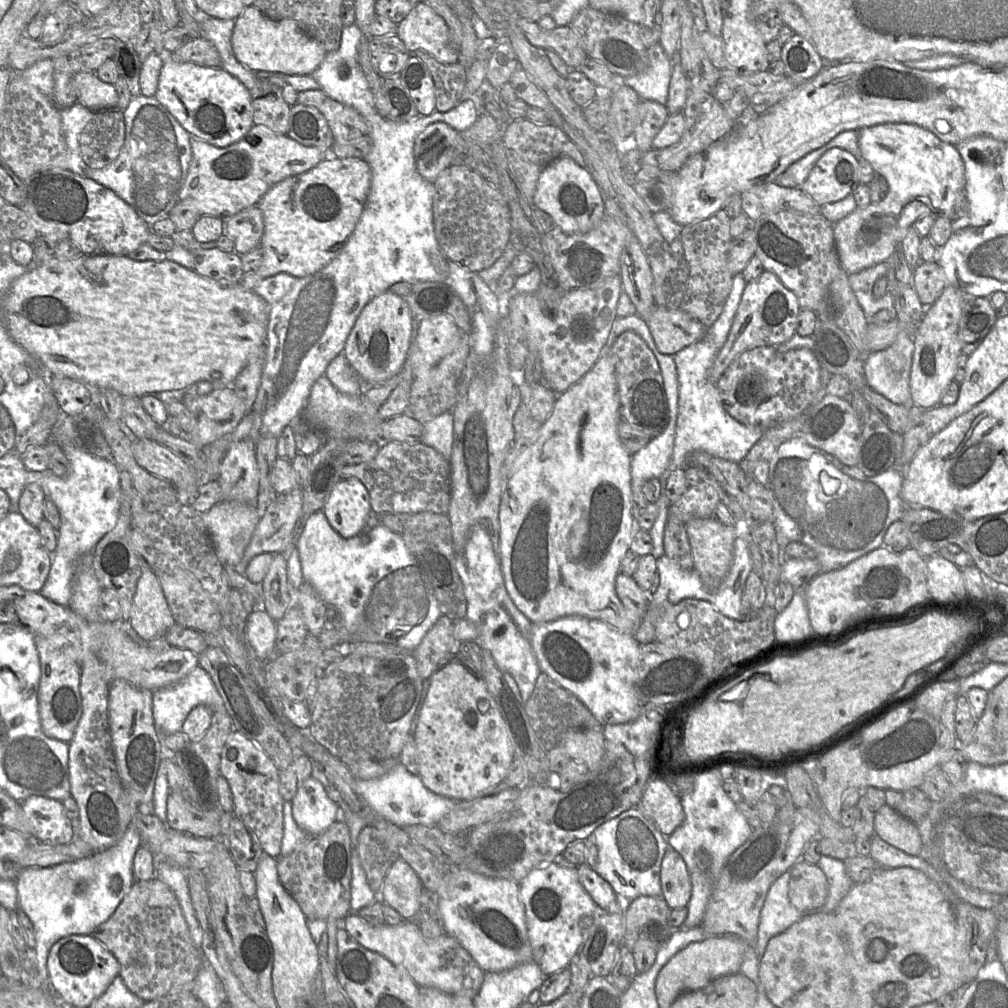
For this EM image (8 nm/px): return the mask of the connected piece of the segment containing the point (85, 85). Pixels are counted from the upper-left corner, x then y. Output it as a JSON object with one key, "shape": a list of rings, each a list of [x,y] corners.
{"shape":[[[80,72],[73,77],[77,102],[94,111],[114,110],[118,96],[114,84],[101,81],[96,73]]]}

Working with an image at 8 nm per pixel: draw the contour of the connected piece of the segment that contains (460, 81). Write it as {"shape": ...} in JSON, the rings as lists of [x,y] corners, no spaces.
{"shape":[[[418,49],[412,54],[427,65],[432,75],[436,111],[442,113],[450,111],[462,102],[466,84],[466,69],[461,63],[442,64],[423,49]]]}

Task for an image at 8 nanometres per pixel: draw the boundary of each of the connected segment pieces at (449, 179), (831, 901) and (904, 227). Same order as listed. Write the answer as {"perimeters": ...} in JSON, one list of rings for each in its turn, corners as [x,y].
{"perimeters":[[[[449,166],[433,184],[434,230],[444,255],[472,272],[492,266],[503,254],[511,235],[510,209],[501,191],[466,166]]],[[[822,855],[817,865],[827,878],[828,894],[825,903],[816,912],[834,912],[854,883],[841,860]]],[[[886,123],[858,130],[860,157],[867,160],[876,175],[884,177],[889,185],[888,195],[877,203],[857,207],[834,224],[834,241],[840,266],[848,274],[859,272],[881,262],[889,262],[902,238],[914,222],[922,217],[954,218],[954,206],[959,193],[965,190],[965,168],[954,145],[941,141],[926,128],[908,123]]]]}

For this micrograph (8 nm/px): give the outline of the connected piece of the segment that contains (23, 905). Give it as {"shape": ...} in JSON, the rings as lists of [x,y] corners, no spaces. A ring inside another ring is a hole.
{"shape":[[[130,825],[121,841],[110,849],[98,851],[87,858],[66,861],[54,866],[26,868],[18,876],[16,889],[19,908],[29,916],[35,928],[36,946],[34,950],[38,973],[46,984],[46,989],[43,990],[47,991],[54,999],[66,1001],[50,982],[48,956],[51,947],[65,936],[72,934],[93,935],[95,929],[114,914],[135,883],[134,857],[141,845],[142,839],[139,831]]]}

